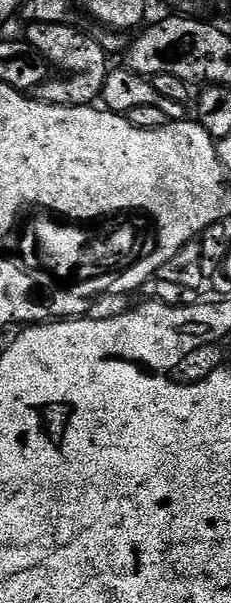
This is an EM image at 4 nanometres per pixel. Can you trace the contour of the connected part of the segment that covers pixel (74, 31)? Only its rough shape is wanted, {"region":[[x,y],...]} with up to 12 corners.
{"region":[[68,22],[35,23],[27,41],[50,68],[57,96],[42,103],[88,107],[101,98],[110,56]]}

